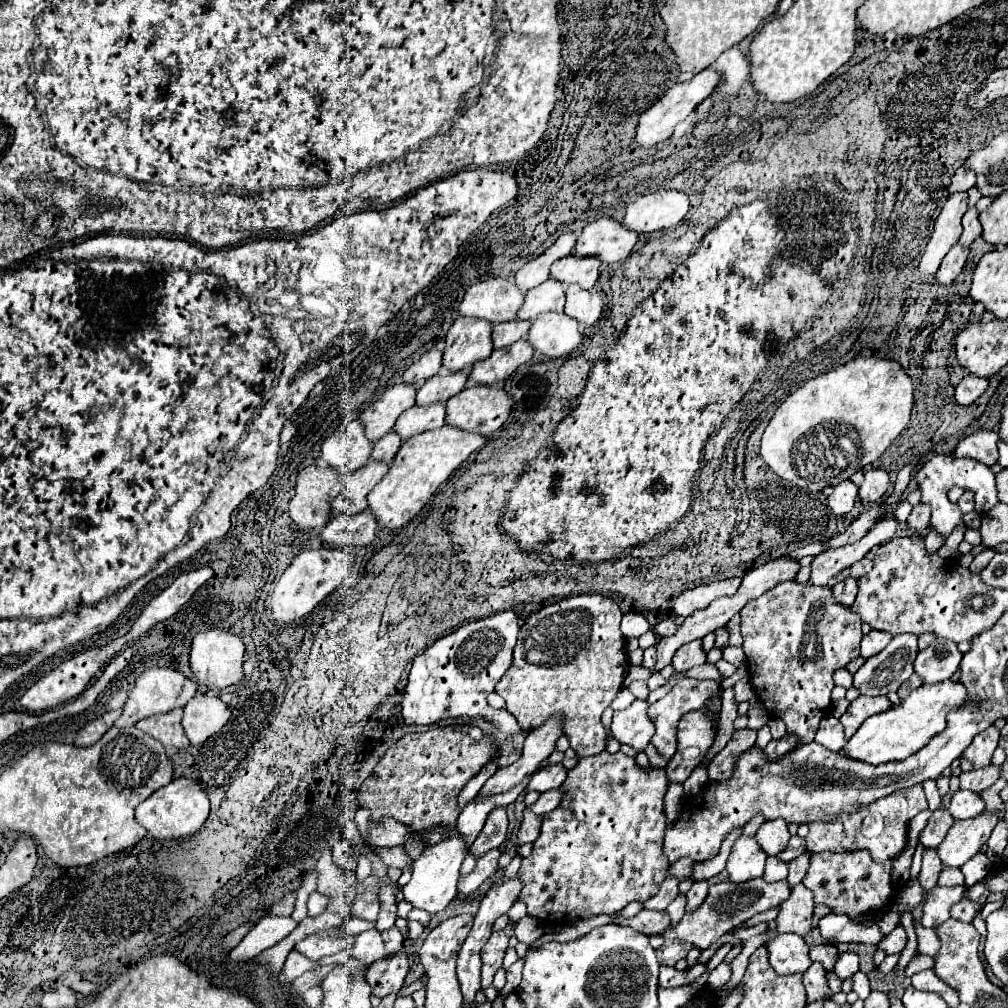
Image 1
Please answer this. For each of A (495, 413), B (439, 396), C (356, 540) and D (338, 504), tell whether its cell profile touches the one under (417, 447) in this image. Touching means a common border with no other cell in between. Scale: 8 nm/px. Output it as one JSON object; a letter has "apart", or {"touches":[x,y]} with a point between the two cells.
{"A":{"touches":[467,430]},"B":"apart","C":{"touches":[373,515]},"D":{"touches":[374,486]}}

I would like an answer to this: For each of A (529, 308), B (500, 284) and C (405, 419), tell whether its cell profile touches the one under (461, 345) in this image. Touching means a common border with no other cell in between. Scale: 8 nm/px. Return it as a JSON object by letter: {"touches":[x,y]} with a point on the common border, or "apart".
{"A":"apart","B":{"touches":[477,317]},"C":"apart"}

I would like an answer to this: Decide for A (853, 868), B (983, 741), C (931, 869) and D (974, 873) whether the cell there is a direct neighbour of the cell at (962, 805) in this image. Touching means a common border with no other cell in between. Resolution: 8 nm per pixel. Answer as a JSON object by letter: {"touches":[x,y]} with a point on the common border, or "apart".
{"A":"apart","B":"apart","C":"apart","D":"apart"}

